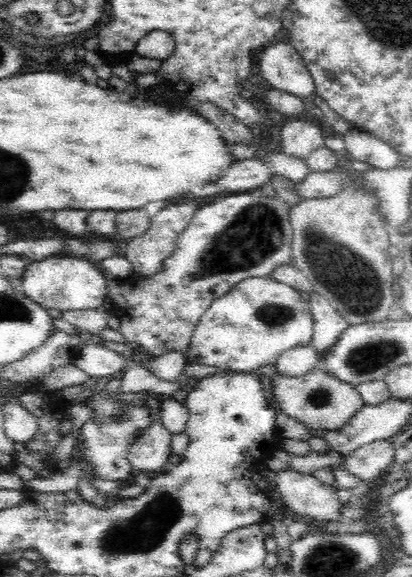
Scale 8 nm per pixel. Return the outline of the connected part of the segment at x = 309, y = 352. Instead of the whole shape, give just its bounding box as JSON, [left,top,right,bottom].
[274,345,320,377]

